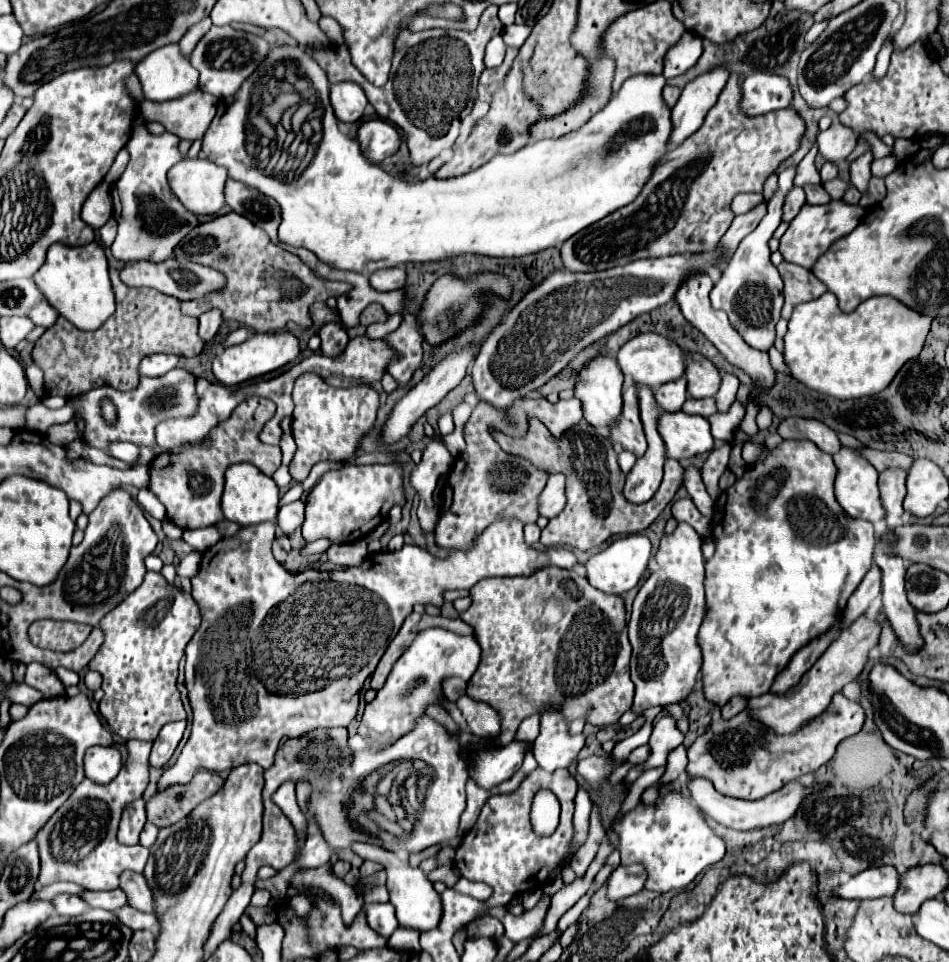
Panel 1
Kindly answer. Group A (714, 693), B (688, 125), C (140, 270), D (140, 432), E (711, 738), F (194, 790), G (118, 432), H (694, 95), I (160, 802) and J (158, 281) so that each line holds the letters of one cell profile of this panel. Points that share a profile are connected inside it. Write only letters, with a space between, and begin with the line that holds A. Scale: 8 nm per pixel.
A
B H
C J
D G
E
F I

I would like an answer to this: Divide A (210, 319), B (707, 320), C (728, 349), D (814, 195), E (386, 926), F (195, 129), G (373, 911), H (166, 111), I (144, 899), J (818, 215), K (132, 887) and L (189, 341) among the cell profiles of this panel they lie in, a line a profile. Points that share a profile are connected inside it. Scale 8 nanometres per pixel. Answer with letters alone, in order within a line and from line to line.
A
B C
D
E G
F H
I K
J
L

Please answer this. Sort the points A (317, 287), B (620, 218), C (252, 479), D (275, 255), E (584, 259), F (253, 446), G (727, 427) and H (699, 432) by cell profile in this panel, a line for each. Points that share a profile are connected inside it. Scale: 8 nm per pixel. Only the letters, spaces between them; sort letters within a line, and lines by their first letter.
A D
B E
C
F
G
H

